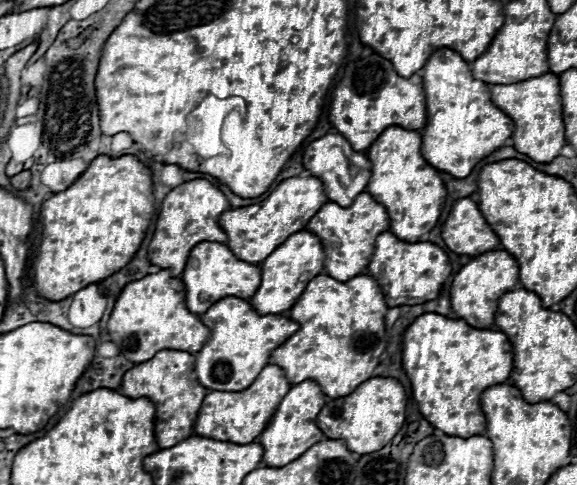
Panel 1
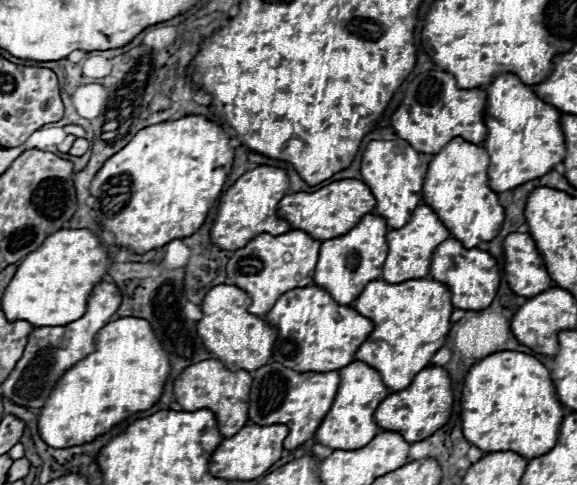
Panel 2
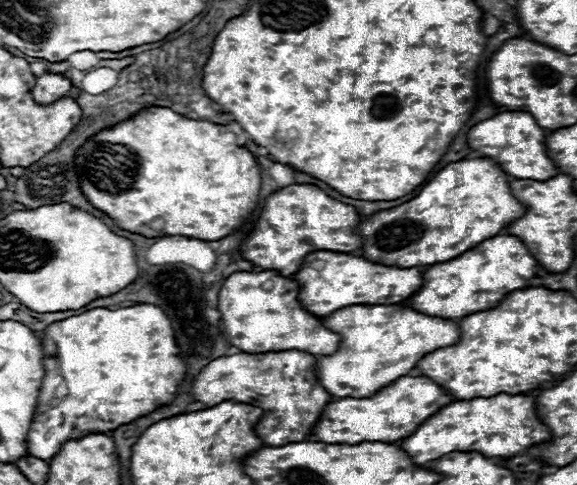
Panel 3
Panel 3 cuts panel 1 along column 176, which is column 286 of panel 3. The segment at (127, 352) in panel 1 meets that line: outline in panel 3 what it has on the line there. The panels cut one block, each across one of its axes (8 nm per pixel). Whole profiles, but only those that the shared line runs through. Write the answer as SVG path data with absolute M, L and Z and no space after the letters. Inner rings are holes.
M234 272L230 274L220 292L218 292L218 312L222 314L220 322L224 326L222 336L230 346L236 346L242 352L248 354L266 354L266 352L282 352L282 350L300 350L314 356L332 354L338 350L338 334L332 330L326 330L320 320L308 312L304 312L298 304L298 290L300 286L286 276L274 274L274 272Z

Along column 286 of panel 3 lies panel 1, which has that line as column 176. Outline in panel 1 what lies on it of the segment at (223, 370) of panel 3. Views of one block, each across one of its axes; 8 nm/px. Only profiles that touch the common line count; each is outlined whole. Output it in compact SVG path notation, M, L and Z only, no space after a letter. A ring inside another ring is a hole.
M160 350L154 358L144 362L142 366L130 368L122 378L122 394L128 398L148 398L154 402L154 434L160 448L170 448L192 436L192 426L200 404L208 390L196 382L196 374L192 374L194 356L178 350Z

